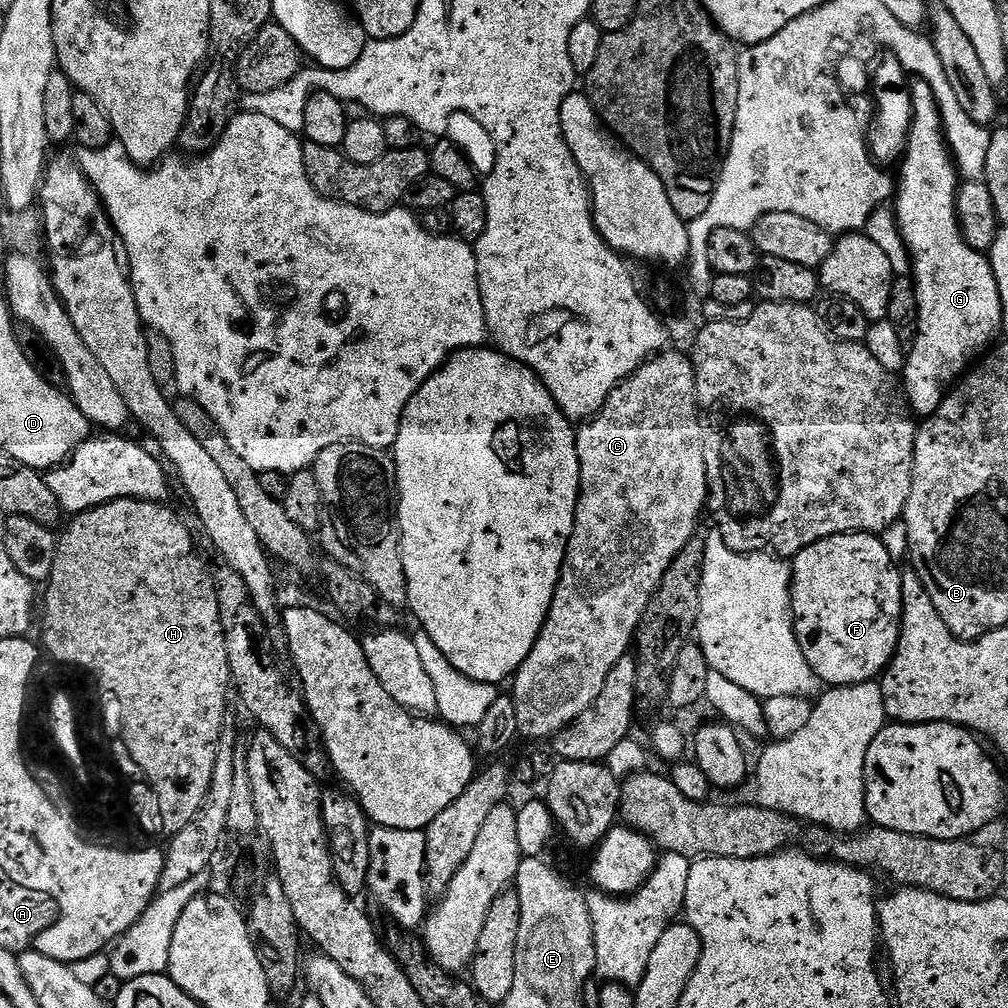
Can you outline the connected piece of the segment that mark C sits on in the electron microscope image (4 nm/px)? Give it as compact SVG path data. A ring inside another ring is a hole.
M665 350L644 365L632 376L626 377L620 387L615 388L606 398L606 402L600 411L591 420L581 423L576 433L576 445L578 446L578 462L580 463L580 497L576 507L576 521L574 522L574 534L568 539L568 549L564 555L564 565L560 571L560 581L554 594L554 602L548 611L546 622L522 666L514 677L516 685L510 689L512 701L516 703L518 710L518 726L520 736L528 740L551 741L563 728L569 728L572 720L578 718L602 694L602 685L606 683L606 674L614 670L622 657L629 655L634 644L634 637L638 626L644 617L646 606L650 606L652 596L658 590L666 570L670 570L670 562L678 558L678 554L697 535L700 524L700 515L705 515L708 503L708 475L706 474L706 458L704 457L704 443L702 442L702 426L700 414L696 403L696 368L691 359L680 352Z

